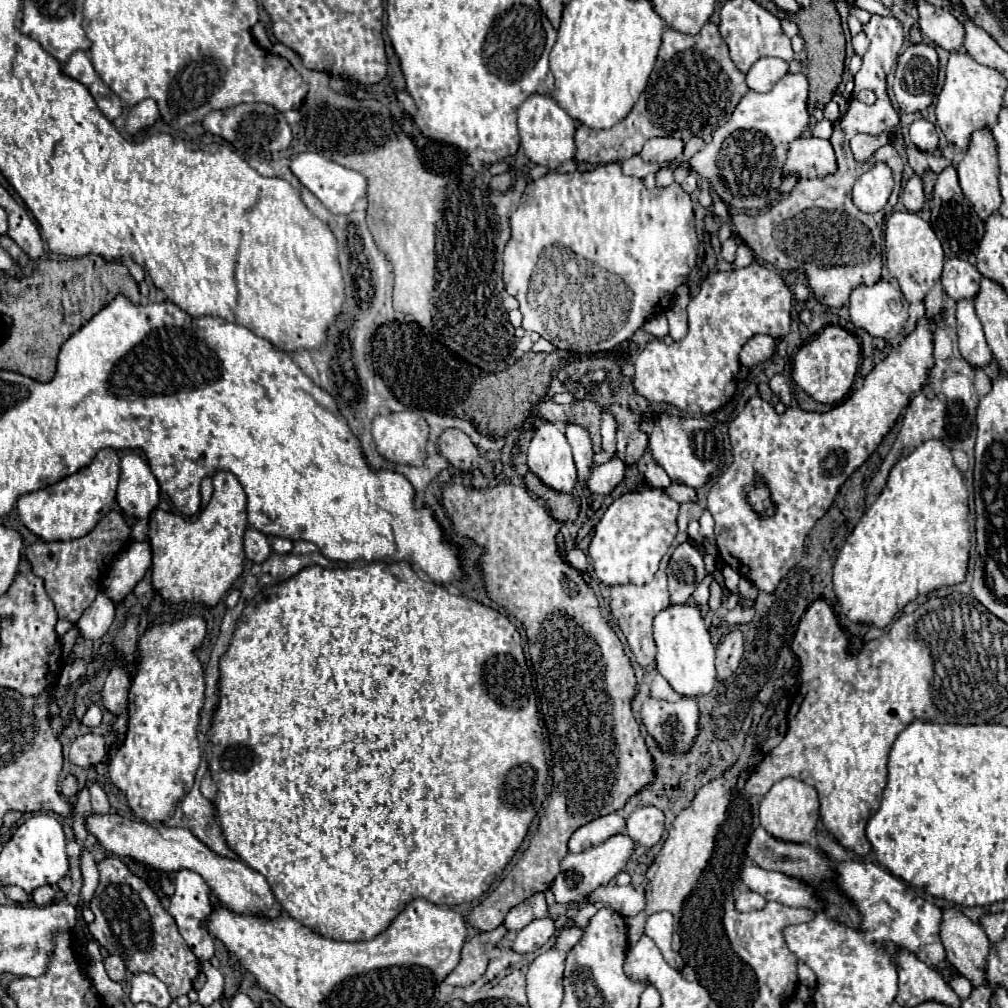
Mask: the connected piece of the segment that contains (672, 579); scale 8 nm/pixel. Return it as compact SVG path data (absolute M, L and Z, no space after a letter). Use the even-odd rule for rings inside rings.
M689 541L681 543L671 555L667 575L671 605L685 605L705 577L703 555Z

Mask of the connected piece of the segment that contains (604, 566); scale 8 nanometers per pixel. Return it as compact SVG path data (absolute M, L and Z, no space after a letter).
M645 489L639 493L625 493L615 499L597 527L589 543L589 559L595 577L605 585L633 583L645 585L653 579L659 563L677 535L679 503L667 497L661 489Z

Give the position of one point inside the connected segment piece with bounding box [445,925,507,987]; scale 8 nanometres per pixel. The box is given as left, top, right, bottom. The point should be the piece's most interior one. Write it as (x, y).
(475, 955)

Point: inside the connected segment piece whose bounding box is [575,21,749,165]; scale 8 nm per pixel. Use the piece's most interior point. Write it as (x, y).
(695, 86)

